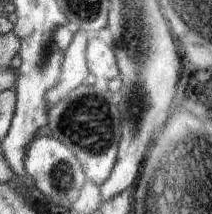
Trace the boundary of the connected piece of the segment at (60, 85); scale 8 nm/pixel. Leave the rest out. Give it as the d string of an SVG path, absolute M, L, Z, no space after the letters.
M74 31L70 45L66 48L62 58L59 82L46 90L45 93L48 113L73 89L86 83L86 77L90 73L86 63L86 48L89 37L90 35L86 33Z

